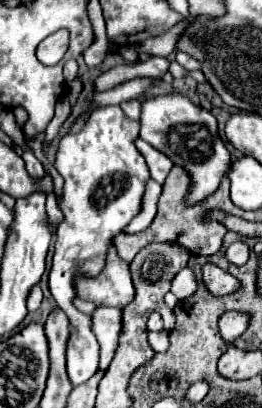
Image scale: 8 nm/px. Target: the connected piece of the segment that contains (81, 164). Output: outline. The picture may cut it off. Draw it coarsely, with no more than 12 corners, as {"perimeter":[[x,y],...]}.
{"perimeter":[[91,112],[59,140],[49,290],[71,320],[73,386],[99,370],[75,278],[97,276],[151,178],[139,122]]}

